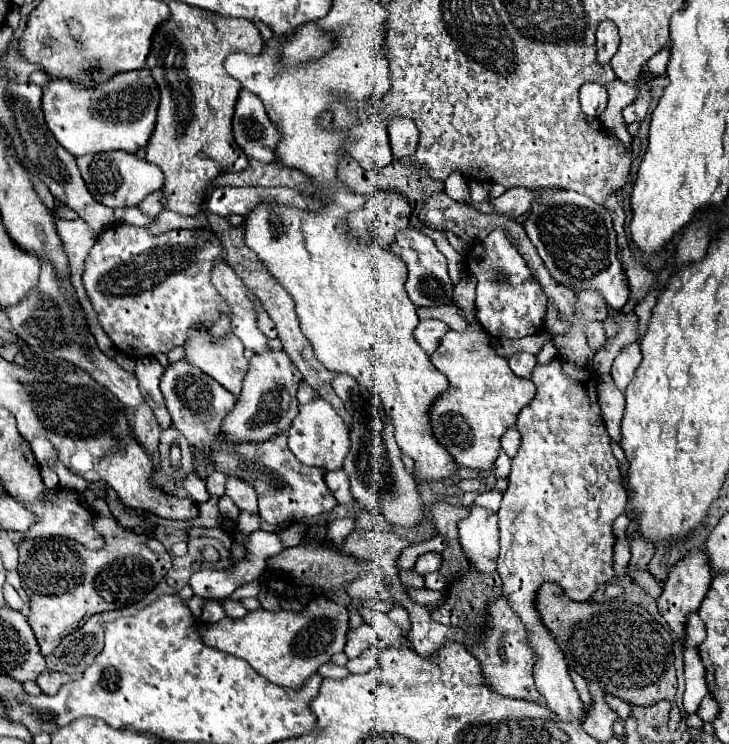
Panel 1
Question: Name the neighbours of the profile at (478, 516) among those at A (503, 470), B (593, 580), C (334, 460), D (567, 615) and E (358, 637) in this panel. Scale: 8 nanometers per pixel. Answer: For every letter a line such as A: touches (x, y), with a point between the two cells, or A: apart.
A: apart
B: touches (499, 542)
C: apart
D: apart
E: apart

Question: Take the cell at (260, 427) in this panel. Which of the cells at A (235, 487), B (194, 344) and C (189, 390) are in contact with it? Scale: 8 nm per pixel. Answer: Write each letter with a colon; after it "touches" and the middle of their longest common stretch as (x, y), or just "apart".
A: apart
B: touches (243, 378)
C: touches (230, 409)

